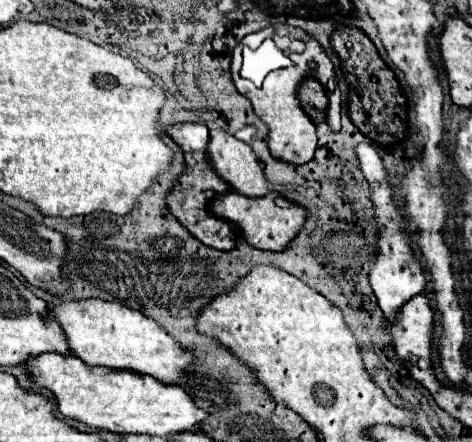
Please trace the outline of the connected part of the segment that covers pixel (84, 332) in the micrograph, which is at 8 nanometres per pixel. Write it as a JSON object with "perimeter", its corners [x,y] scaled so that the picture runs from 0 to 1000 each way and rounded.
{"perimeter":[[[210,676],[133,681],[108,695],[108,713],[133,740],[150,799],[184,826],[218,826],[235,835],[273,835],[286,844],[320,848],[350,871],[379,867],[379,853],[409,826],[409,799],[388,790],[350,740],[282,704],[256,686],[227,686]]]}

